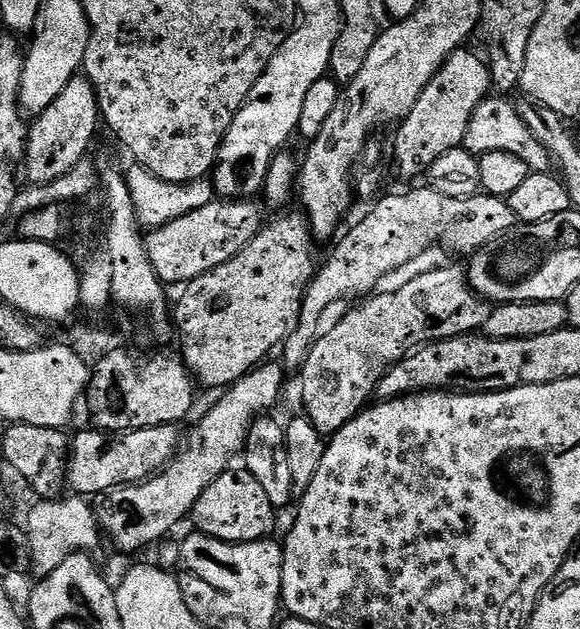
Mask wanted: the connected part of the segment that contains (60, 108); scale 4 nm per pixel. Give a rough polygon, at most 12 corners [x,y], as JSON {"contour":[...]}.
{"contour":[[74,76],[27,133],[25,176],[46,186],[88,155],[95,87]]}

